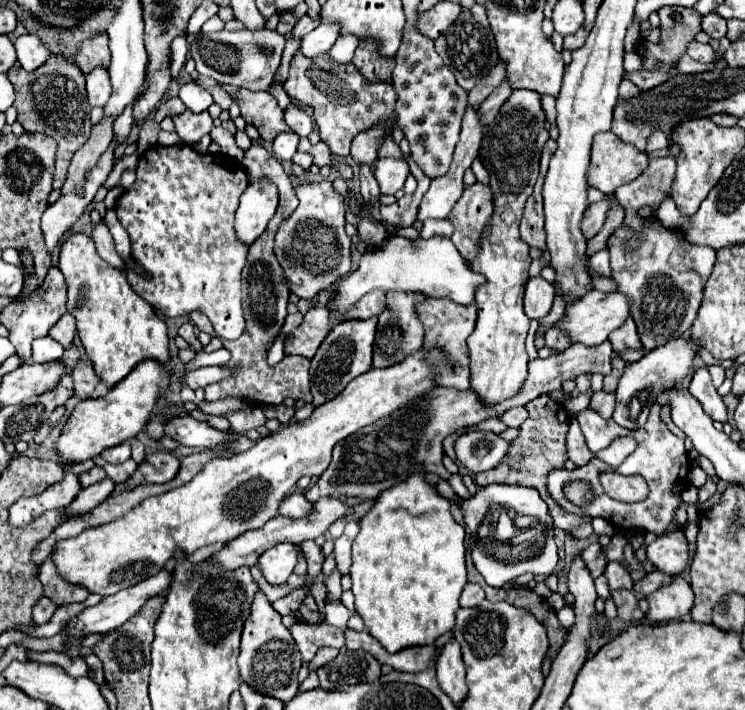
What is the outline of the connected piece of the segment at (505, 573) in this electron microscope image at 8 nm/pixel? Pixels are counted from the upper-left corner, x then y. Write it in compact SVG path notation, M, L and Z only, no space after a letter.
M487 485L461 503L465 523L471 531L471 557L487 585L503 587L523 573L549 575L557 565L553 521L539 491L531 487Z

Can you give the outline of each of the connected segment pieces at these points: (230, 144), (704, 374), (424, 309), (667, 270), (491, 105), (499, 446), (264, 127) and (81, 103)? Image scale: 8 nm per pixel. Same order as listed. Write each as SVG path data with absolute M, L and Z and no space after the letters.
M213 127L211 137L213 137L215 143L221 145L221 153L223 153L223 155L229 155L231 159L237 159L237 161L243 159L243 153L245 153L245 151L239 149L239 145L235 143L235 135L233 135L233 133L229 133L229 131L223 129L223 127Z
M697 369L689 387L689 393L703 405L705 413L719 423L727 423L727 407L711 383L707 369Z
M427 299L425 303L421 303L419 307L419 315L421 321L425 325L425 347L449 347L449 355L451 355L451 367L443 369L437 377L437 385L443 387L451 387L451 389L459 389L465 391L470 388L471 372L469 367L469 351L467 347L467 337L473 333L475 327L475 319L477 319L477 307L475 303L465 307L459 303L453 303L449 299Z
M653 219L641 235L641 247L637 251L625 251L625 241L625 227L619 227L619 231L607 241L611 271L619 285L617 289L633 299L631 315L637 323L645 351L651 351L665 345L669 339L681 337L693 325L703 299L705 281L715 265L715 251L711 247L689 247L689 243L681 243L681 239L677 239L673 231L665 231L657 219Z
M505 79L501 83L501 87L497 87L497 91L493 91L493 95L489 95L489 99L485 99L485 103L481 103L481 119L485 119L485 123L491 123L497 115L497 111L501 109L501 105L509 99L509 95L513 93L511 83Z
M469 431L455 443L457 461L471 473L493 469L509 453L511 441L485 431Z
M237 91L231 97L239 103L241 115L253 123L265 141L273 141L281 131L291 131L283 121L283 109L267 91Z
M51 57L31 73L23 71L23 67L15 63L7 75L15 87L13 107L17 109L17 121L31 133L47 133L59 145L59 155L63 155L63 161L55 163L53 189L61 189L73 153L83 147L91 133L89 103L85 99L85 75L77 65L71 65L61 57Z

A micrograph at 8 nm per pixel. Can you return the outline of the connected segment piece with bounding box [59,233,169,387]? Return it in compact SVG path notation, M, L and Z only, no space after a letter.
M73 233L65 239L59 253L59 269L67 281L67 313L75 317L81 343L93 361L97 375L109 387L127 377L127 373L143 359L157 359L161 363L169 359L165 321L133 291L125 271L115 271L99 257L89 235Z

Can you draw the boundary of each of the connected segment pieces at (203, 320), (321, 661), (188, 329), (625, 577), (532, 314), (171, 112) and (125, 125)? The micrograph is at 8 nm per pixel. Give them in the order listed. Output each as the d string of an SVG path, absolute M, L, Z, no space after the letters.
M193 311L191 313L191 321L201 329L201 331L205 331L205 333L209 333L211 337L215 337L217 333L215 333L215 329L213 329L213 325L211 325L211 321L203 315L203 313L197 313L197 311Z
M321 647L321 649L317 651L317 655L315 655L315 657L309 661L309 669L311 669L311 671L317 671L319 667L327 665L329 661L333 661L333 659L335 659L338 654L338 649L331 649L331 647Z
M185 323L185 325L181 325L181 329L179 329L179 335L185 339L191 346L195 352L203 349L201 343L199 342L197 336L195 335L193 325L189 325L189 323Z
M613 561L607 563L603 575L607 577L611 591L621 589L621 587L625 587L625 589L631 589L631 587L633 587L633 581L629 579L629 573L625 571L623 565L619 565L619 562Z
M531 277L525 285L525 313L529 319L541 319L549 313L555 299L555 289L543 277Z
M171 97L171 99L163 101L163 103L157 107L157 111L155 111L155 121L161 123L165 117L175 117L175 115L183 113L185 109L187 109L187 107L183 105L183 101L181 101L179 97Z
M131 105L121 113L121 119L115 121L113 125L113 143L121 145L127 141L129 137L129 131L131 131L131 125L133 125L133 117L131 117Z

